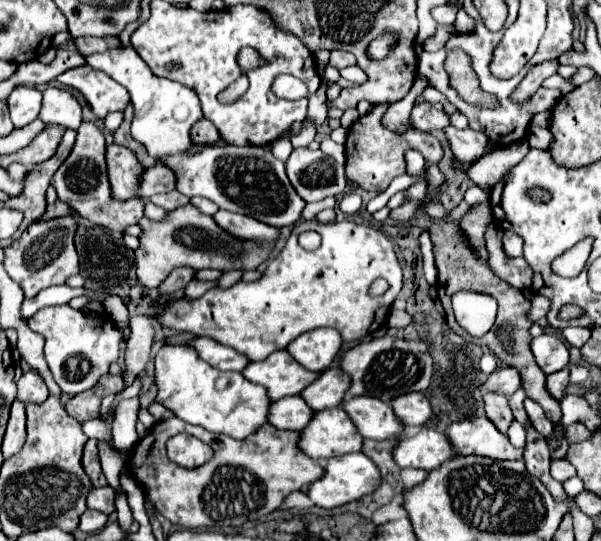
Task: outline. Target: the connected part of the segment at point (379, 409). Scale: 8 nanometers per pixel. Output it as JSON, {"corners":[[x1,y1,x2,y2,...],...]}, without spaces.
{"corners":[[358,396,342,402,342,408,352,416,352,422,360,428,364,438,388,440,398,438,404,430,404,424,396,418,392,406,382,400]]}

